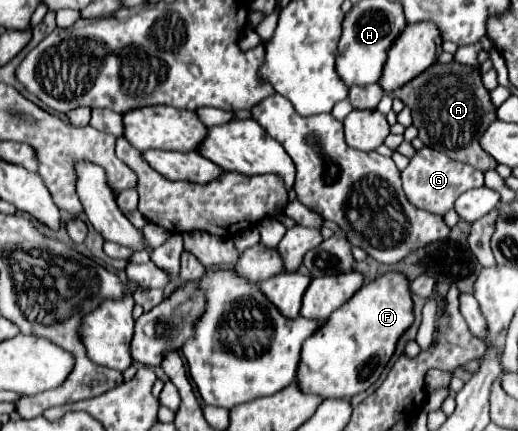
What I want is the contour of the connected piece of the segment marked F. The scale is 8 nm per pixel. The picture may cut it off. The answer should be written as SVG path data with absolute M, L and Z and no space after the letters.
M388 271L358 289L330 319L318 335L306 339L302 363L298 365L298 385L304 393L336 399L350 399L378 381L386 363L394 355L398 339L414 323L414 303L410 281L398 271Z

